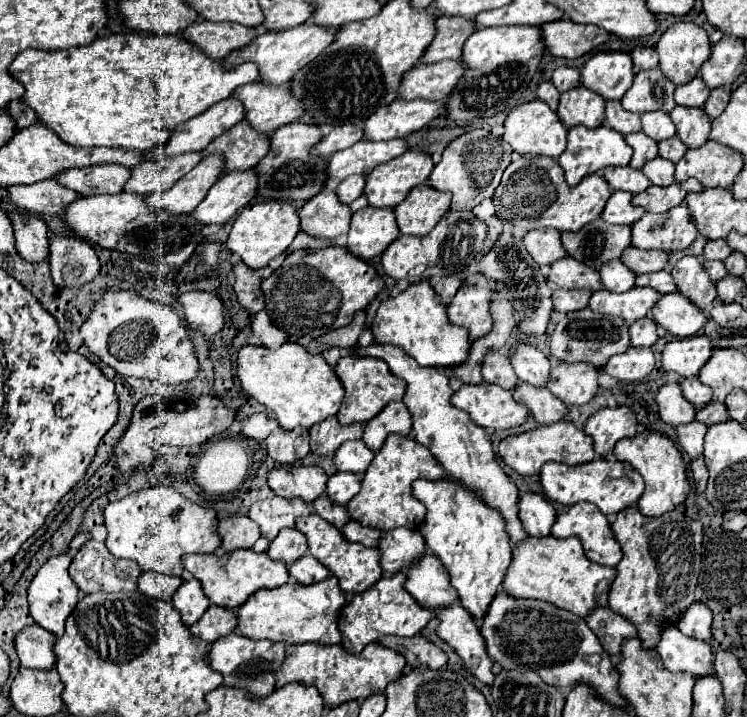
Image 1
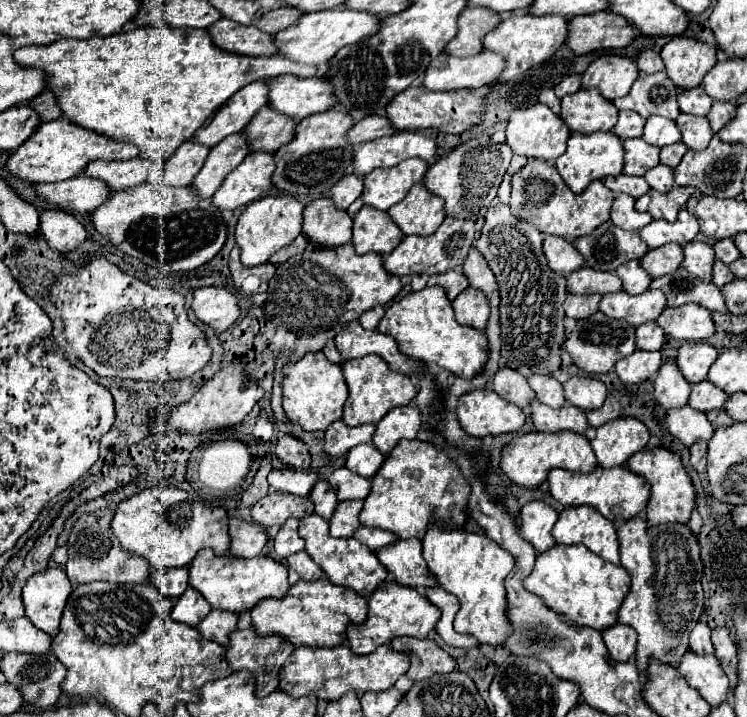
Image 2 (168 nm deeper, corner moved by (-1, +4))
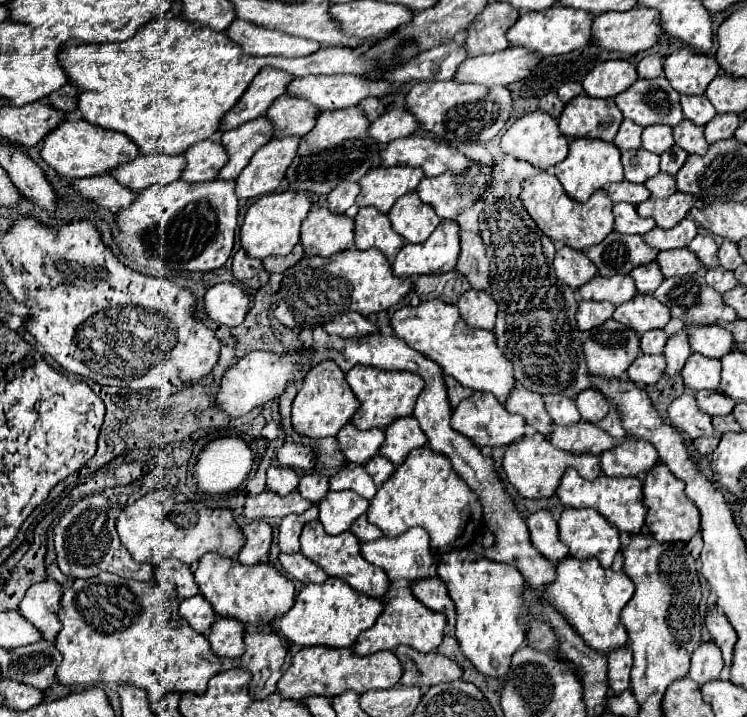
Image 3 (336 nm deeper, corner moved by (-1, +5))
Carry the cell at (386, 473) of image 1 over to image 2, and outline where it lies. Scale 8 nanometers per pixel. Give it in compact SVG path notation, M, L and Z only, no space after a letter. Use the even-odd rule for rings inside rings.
M407 440L399 442L395 450L385 458L383 466L371 480L371 494L363 502L359 520L363 526L381 528L397 534L399 538L425 538L431 520L441 518L439 526L449 530L463 528L469 520L467 502L471 496L471 484L463 478L455 460L447 452L435 448L429 442Z

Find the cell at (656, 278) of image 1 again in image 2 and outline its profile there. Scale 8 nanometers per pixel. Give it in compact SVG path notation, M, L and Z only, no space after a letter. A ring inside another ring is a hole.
M685 268L655 278L651 282L651 288L659 288L667 296L667 306L671 308L679 308L683 304L695 302L699 306L705 306L709 312L721 312L721 314L727 312L721 290L711 282L707 284L699 278L693 280L693 274L689 274Z

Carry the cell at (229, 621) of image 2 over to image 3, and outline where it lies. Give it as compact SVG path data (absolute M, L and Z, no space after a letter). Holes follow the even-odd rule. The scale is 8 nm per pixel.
M217 617L215 625L211 625L209 629L207 641L211 643L213 653L237 659L239 655L245 653L243 633L245 633L243 623L235 621L233 617Z

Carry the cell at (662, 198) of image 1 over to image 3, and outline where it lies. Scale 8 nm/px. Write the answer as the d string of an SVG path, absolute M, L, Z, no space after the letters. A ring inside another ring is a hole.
M677 191L675 195L665 197L665 199L649 197L647 201L637 205L637 213L641 217L653 217L657 221L657 225L663 229L671 229L687 215L689 209L701 207L701 205L703 203L697 197L691 197L689 193Z

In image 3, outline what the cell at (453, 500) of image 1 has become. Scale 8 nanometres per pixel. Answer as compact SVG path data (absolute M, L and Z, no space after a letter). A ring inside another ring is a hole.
M469 547L451 549L439 557L437 577L447 585L455 603L455 637L465 657L489 677L503 677L509 671L511 655L523 645L525 631L517 623L521 611L523 575L513 565L491 561Z

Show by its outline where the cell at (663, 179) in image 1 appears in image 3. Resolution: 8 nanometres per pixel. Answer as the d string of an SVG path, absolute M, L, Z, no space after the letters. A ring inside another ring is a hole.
M657 173L655 177L645 181L645 187L651 191L653 197L669 197L677 191L675 187L675 177L667 175L667 173Z

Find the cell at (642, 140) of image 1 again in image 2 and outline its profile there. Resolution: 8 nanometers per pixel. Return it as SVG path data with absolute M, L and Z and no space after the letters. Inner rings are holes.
M629 138L623 142L625 148L625 168L623 174L643 176L647 170L659 164L659 148L647 144L643 138Z

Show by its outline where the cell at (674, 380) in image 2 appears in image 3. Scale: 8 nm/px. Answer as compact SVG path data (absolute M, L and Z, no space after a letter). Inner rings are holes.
M683 331L671 335L667 345L665 345L665 353L663 353L663 357L667 361L665 375L669 379L677 379L681 375L681 369L683 369L685 361L689 359L689 355L691 355L691 347L689 347L687 335Z

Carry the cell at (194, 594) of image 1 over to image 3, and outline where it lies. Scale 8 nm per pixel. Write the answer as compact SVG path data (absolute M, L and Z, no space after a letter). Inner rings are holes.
M203 595L187 597L179 605L179 615L197 631L197 633L207 633L211 623L215 621L215 611L211 609L209 601Z

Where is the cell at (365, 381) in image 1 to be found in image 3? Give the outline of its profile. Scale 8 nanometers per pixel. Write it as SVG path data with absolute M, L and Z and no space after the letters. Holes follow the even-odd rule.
M355 365L345 375L345 379L361 403L361 407L351 417L351 423L359 429L369 429L369 427L385 429L393 419L411 415L415 401L423 389L423 379L419 375L407 371L383 371L371 365Z

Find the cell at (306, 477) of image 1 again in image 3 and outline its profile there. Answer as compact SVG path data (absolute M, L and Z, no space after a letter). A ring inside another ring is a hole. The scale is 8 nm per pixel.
M269 467L267 487L279 495L287 495L299 487L299 475L295 469L289 467Z

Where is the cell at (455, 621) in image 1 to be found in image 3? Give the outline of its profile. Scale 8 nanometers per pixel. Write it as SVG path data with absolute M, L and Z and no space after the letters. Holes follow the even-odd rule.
M429 577L425 581L415 581L411 585L413 595L429 609L441 611L447 617L447 625L455 625L455 605L445 589L445 583L439 577Z

